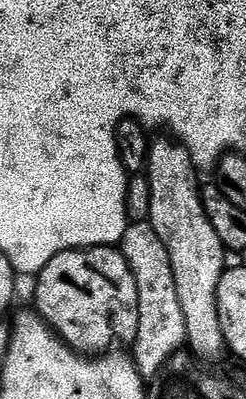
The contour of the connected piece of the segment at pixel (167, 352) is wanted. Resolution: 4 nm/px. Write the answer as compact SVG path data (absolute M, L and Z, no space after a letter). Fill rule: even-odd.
M147 221L131 223L120 246L138 290L138 333L134 339L137 348L134 361L141 375L150 380L189 339L187 318L179 298L178 277L171 266L166 244Z

